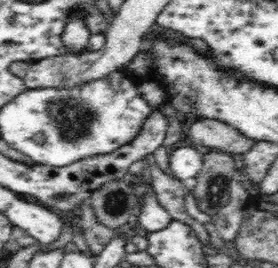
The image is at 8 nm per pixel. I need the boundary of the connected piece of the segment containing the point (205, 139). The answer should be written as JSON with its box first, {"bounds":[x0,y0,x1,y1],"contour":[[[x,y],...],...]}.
{"bounds":[187,118,257,155],"contour":[[[211,118],[196,120],[190,126],[187,137],[197,145],[231,155],[246,154],[257,143],[252,138],[246,138],[230,125]]]}

